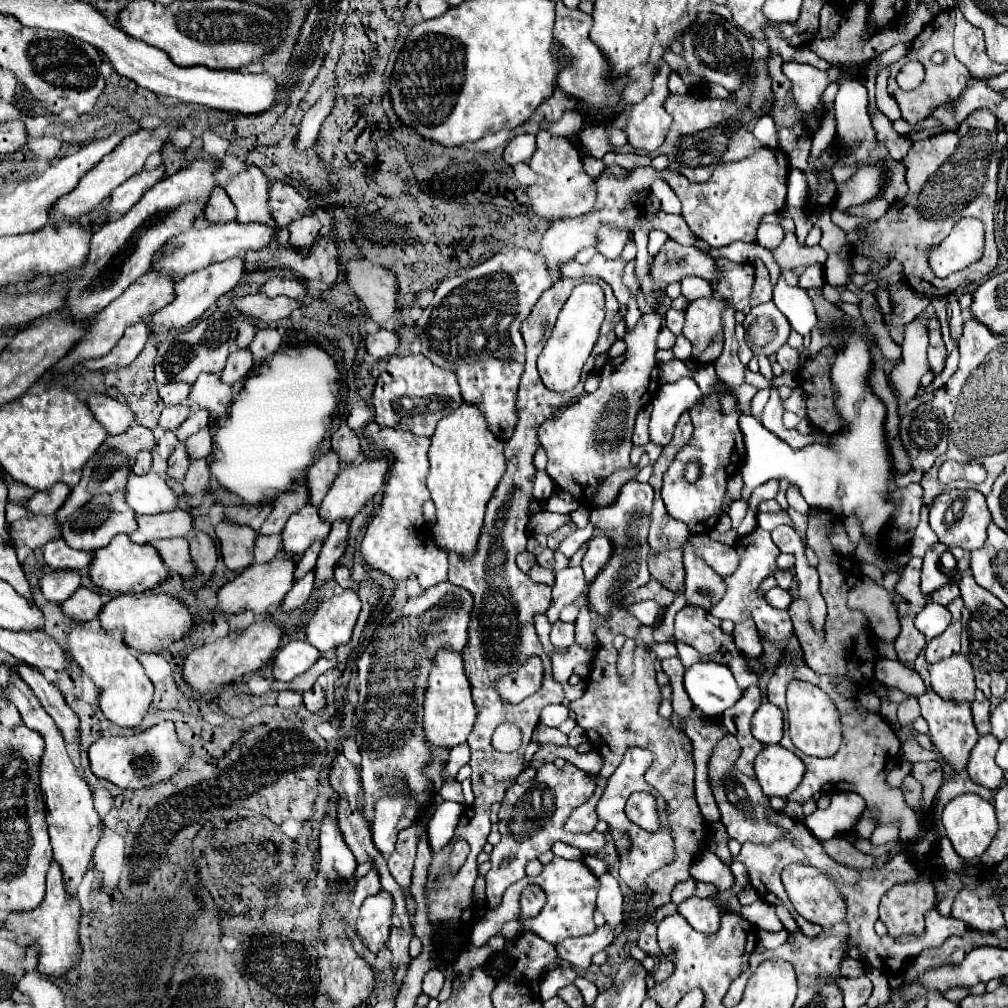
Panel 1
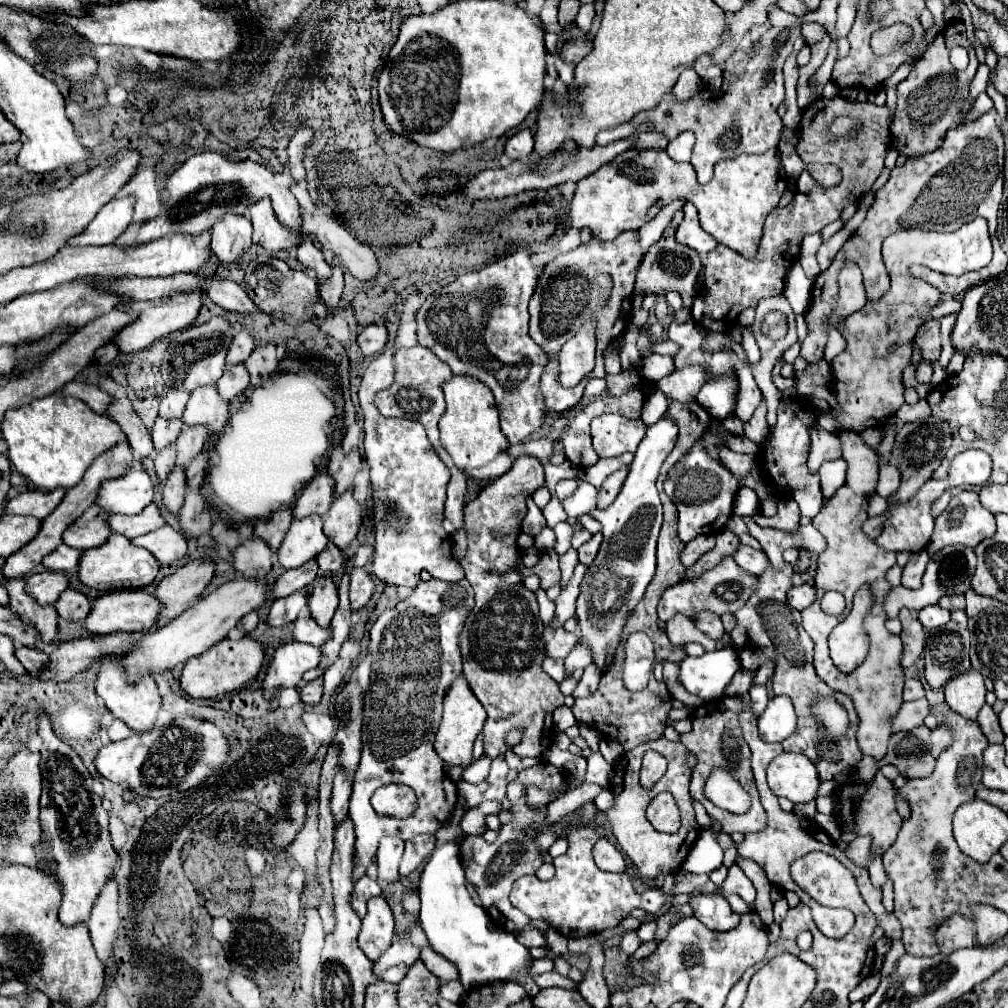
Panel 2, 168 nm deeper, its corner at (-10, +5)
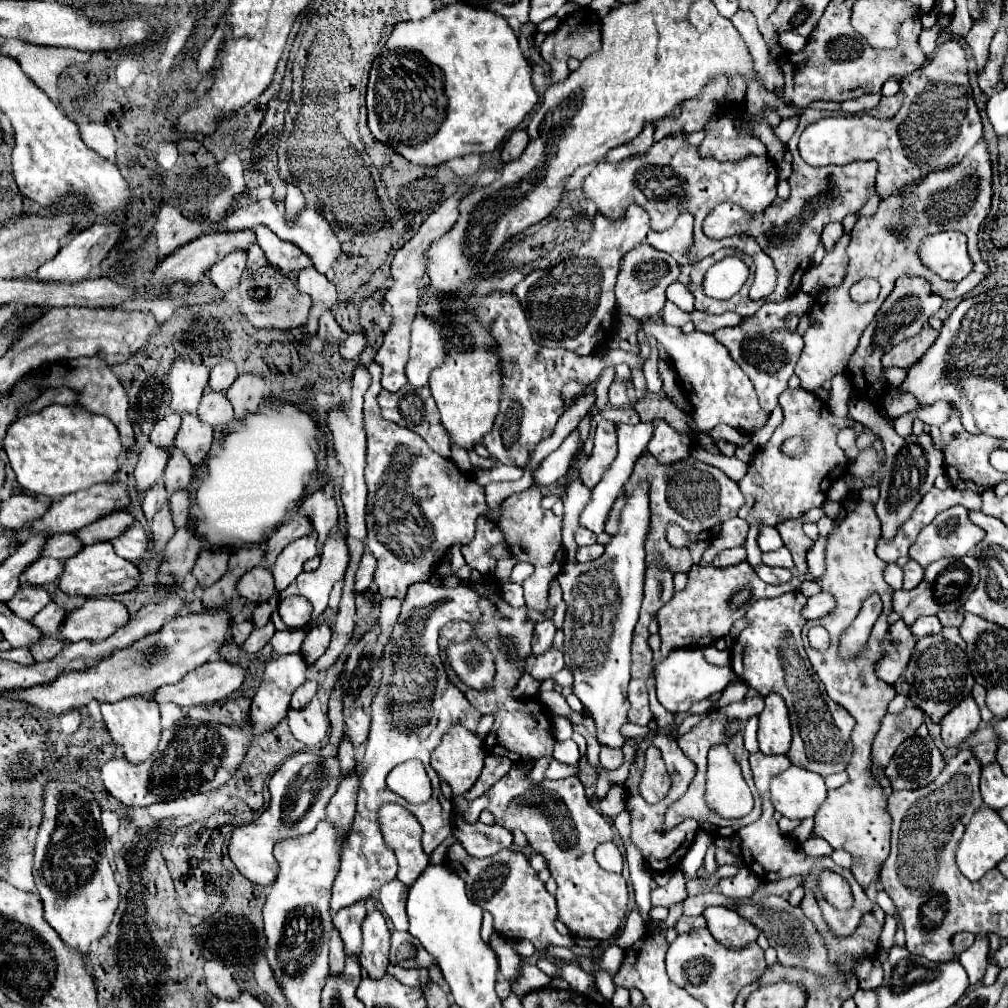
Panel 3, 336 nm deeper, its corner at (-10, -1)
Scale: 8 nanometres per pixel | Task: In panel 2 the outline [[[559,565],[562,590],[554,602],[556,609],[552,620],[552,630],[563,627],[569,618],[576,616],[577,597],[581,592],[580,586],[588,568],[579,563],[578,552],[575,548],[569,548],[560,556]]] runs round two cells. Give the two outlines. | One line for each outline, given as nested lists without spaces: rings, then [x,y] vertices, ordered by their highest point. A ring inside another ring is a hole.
[[[569,548],[565,554],[562,554],[559,558],[559,565],[561,570],[561,588],[565,589],[565,585],[569,582],[570,578],[573,577],[575,567],[579,563],[578,552],[575,548]]]
[[[577,564],[573,577],[567,582],[565,589],[561,590],[561,594],[557,596],[554,602],[556,609],[552,620],[552,630],[563,627],[569,618],[576,616],[577,597],[581,592],[580,586],[587,573],[587,568],[588,566],[584,564]]]

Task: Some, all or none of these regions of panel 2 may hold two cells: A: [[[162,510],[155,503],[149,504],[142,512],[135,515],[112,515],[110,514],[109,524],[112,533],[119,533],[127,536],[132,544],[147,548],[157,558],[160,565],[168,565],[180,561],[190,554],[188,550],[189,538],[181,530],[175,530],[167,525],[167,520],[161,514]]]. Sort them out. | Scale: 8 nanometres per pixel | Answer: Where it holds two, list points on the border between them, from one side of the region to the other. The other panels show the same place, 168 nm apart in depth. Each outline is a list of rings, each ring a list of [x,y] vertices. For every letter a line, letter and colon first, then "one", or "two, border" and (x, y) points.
A: two, border (166, 525), (145, 532), (131, 540)

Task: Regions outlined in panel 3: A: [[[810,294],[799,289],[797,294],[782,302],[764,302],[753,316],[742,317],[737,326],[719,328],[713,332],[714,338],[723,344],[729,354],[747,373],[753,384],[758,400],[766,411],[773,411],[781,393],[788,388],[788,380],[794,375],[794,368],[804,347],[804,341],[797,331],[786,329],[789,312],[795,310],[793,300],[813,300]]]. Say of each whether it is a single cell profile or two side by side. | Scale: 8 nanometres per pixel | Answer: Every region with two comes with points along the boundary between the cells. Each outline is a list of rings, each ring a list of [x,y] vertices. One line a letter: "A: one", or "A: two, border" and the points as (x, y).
A: one

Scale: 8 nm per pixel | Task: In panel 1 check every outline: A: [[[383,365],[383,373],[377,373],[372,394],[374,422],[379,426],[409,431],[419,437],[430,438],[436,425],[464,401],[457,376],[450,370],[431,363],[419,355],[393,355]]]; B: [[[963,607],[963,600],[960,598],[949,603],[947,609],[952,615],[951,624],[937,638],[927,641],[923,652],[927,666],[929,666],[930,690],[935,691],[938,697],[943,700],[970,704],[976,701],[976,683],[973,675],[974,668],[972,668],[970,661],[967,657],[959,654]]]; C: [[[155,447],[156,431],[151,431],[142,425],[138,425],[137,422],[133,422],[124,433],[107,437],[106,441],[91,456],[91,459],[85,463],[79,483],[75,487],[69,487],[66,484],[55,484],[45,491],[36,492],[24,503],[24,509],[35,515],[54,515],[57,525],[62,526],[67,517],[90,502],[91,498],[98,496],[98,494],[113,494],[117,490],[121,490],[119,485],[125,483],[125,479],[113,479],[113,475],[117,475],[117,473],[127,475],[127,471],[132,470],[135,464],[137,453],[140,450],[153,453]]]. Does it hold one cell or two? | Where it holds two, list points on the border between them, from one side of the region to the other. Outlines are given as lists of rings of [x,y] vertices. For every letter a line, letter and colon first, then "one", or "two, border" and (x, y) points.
A: one
B: two, border (958, 654), (939, 659), (929, 667)
C: two, border (72, 487), (62, 505), (54, 514)

